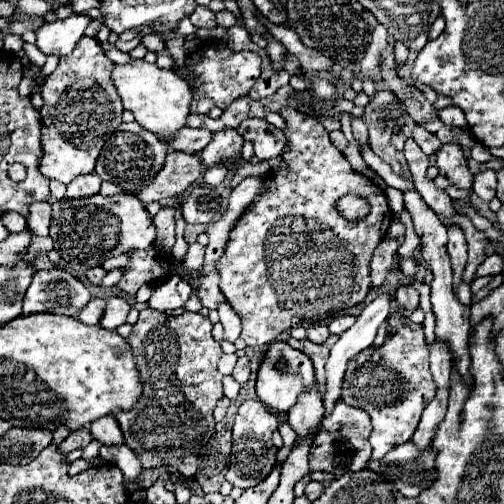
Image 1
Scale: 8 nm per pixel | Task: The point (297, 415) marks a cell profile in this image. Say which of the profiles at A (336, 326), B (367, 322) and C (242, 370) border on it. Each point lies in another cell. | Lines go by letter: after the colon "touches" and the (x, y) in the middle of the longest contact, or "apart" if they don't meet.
A: apart
B: touches (323, 405)
C: apart

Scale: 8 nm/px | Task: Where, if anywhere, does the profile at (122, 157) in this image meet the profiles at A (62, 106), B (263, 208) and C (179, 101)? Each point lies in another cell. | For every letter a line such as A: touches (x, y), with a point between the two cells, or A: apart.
A: touches (104, 145)
B: apart
C: touches (151, 131)

